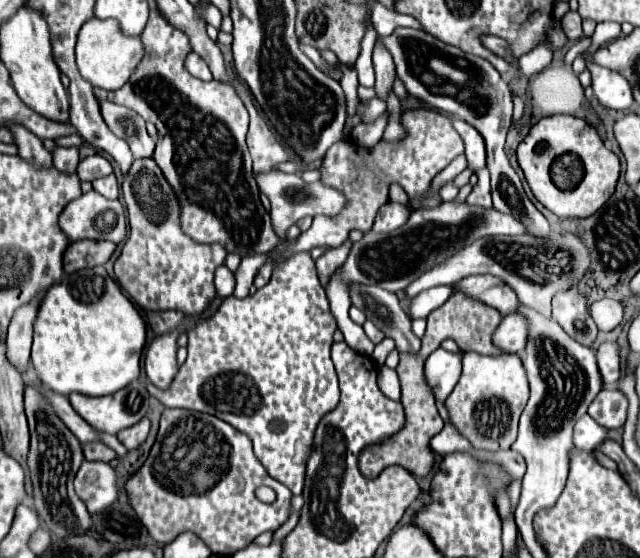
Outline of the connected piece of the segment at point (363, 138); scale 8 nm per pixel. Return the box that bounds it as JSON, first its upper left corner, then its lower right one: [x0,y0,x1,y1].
[352,110,387,148]

